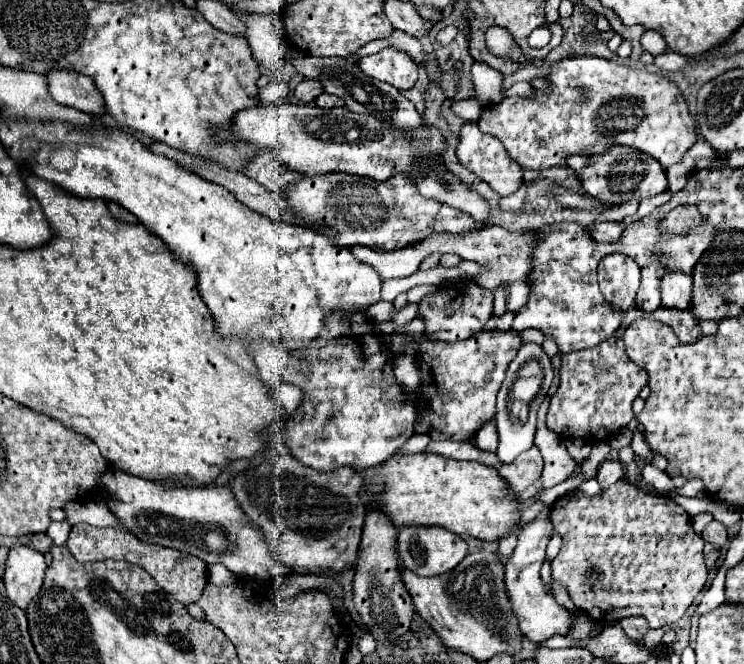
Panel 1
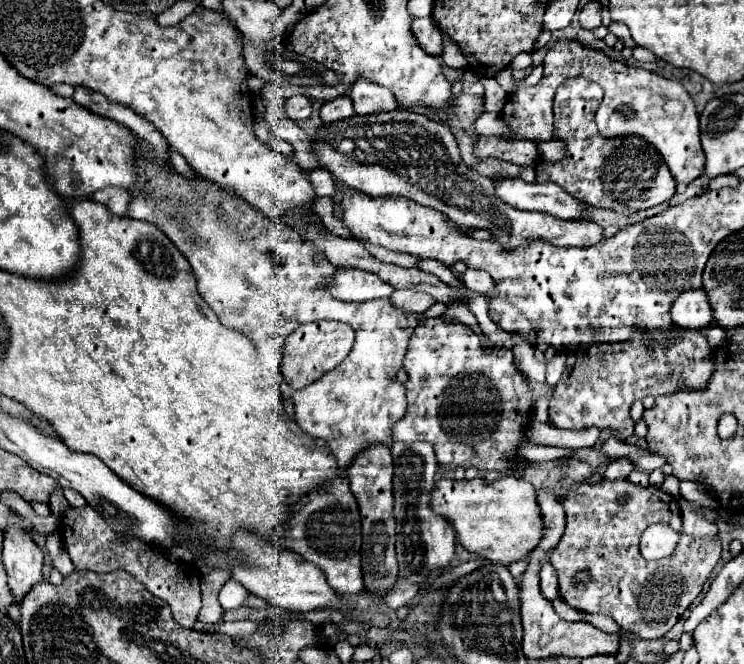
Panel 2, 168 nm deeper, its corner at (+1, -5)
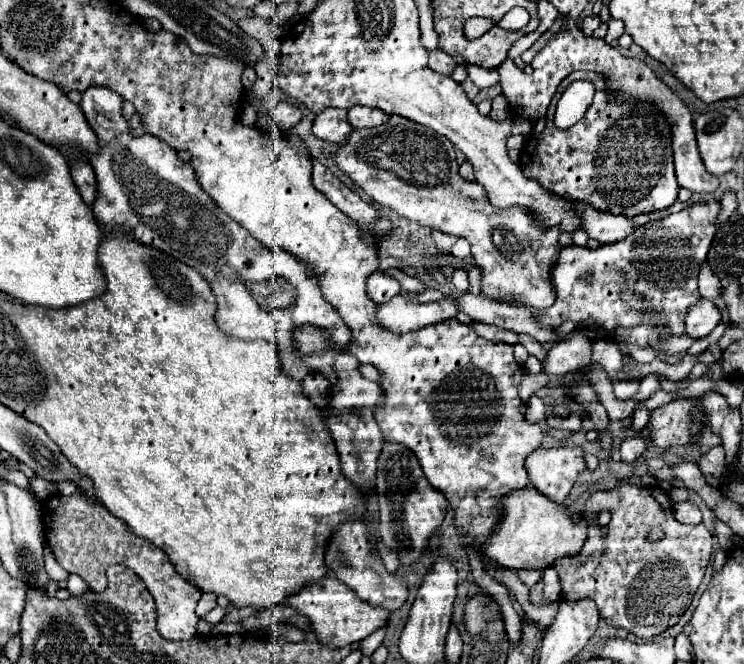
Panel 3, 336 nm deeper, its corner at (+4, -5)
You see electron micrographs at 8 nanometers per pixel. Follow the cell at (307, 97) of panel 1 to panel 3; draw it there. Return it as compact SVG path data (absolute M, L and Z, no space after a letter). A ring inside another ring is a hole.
M279 102L273 108L273 122L281 128L293 128L301 120L301 108L297 104Z

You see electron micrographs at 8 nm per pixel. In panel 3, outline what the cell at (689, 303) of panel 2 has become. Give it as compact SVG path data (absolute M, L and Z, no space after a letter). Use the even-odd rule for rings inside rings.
M699 298L685 314L685 326L687 326L687 334L691 338L705 338L713 332L713 328L717 326L717 322L721 320L719 308L705 298Z

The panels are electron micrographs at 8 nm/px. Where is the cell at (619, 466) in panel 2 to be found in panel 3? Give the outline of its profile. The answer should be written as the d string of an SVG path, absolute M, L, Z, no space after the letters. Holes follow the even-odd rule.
M633 436L633 438L627 438L623 444L621 444L621 462L625 464L633 464L645 450L645 444L647 440L641 438L641 436Z

